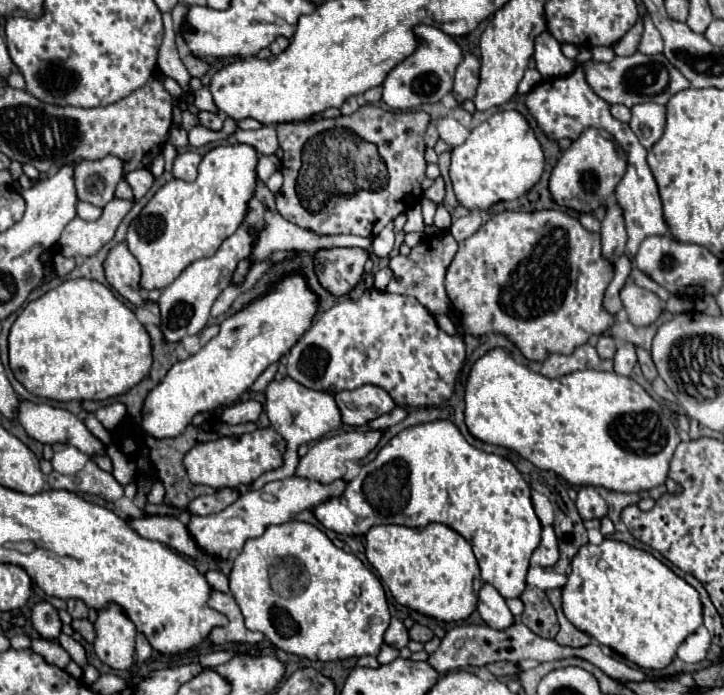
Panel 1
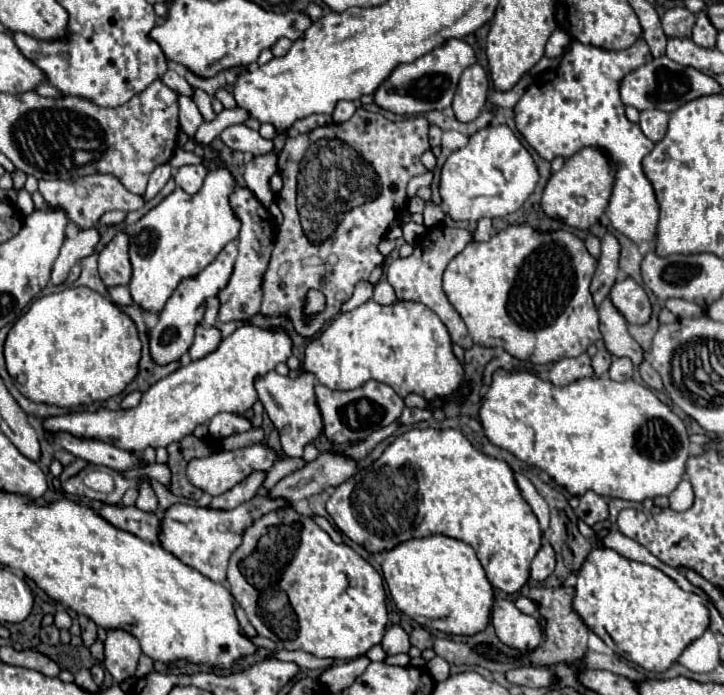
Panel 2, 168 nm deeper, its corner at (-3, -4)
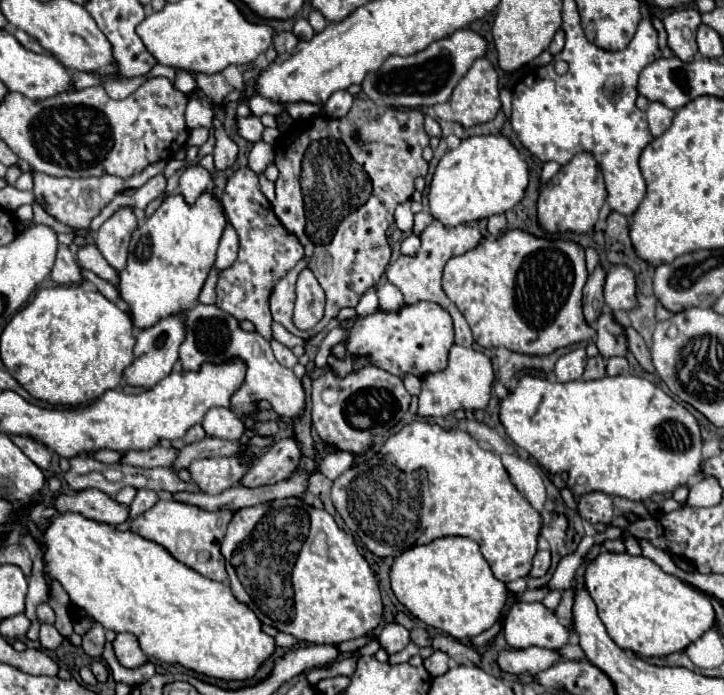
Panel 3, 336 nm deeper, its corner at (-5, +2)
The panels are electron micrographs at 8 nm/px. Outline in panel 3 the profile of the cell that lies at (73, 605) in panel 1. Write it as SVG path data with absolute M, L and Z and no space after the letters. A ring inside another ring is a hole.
M93 624L93 628L83 636L83 650L91 658L99 658L105 646L105 628L101 624Z

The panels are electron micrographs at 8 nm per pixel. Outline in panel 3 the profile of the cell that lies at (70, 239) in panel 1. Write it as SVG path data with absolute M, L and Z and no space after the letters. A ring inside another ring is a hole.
M59 246L57 260L51 272L51 280L57 284L79 284L83 282L83 274L75 257L67 246Z

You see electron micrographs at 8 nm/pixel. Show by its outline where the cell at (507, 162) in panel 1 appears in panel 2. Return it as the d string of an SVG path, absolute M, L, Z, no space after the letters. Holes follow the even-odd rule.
M489 124L487 128L475 132L469 138L469 144L465 148L455 150L441 172L441 198L447 206L447 212L453 220L479 220L483 216L487 218L499 218L505 214L511 214L523 206L523 202L531 196L539 180L539 170L529 154L529 150L521 144L521 140L515 136L515 132L507 124Z

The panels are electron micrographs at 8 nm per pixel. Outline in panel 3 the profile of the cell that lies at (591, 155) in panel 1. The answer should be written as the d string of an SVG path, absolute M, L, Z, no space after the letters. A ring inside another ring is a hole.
M579 154L569 164L565 164L551 178L551 182L541 186L541 194L537 200L539 226L547 234L557 234L557 232L587 234L595 226L605 198L607 198L607 190L605 190L603 174L599 172L599 166L591 158L591 154Z

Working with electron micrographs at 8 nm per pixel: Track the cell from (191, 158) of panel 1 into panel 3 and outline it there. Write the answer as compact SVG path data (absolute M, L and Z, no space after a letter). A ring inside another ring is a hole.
M191 166L181 174L179 180L179 194L185 198L189 206L195 204L195 200L211 188L211 174L203 166Z

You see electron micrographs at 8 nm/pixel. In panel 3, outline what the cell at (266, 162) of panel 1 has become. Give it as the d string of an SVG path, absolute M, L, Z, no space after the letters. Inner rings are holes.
M257 142L249 154L249 168L255 172L255 174L261 174L265 172L265 168L273 162L275 154L273 154L273 146L267 144L267 142Z

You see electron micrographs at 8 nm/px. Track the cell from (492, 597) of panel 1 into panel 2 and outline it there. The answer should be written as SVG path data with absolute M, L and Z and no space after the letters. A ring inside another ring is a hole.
M495 594L491 622L497 638L519 652L535 650L543 638L543 632L537 626L537 620L533 616L519 612L513 602L509 602L499 594Z

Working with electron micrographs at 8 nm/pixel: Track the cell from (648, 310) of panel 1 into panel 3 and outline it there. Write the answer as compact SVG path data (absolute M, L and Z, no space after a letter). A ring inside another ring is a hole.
M613 264L607 268L605 274L605 304L617 312L617 310L631 310L635 308L635 276L627 266Z

